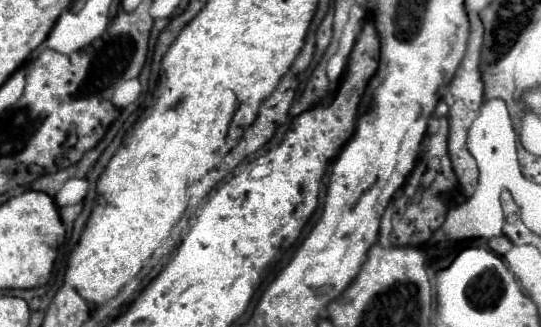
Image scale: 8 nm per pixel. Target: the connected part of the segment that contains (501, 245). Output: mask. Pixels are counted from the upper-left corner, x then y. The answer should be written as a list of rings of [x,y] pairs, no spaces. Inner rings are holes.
[[[495,236],[495,238],[491,238],[491,240],[487,240],[487,246],[495,252],[495,254],[499,254],[499,256],[503,256],[513,244],[505,238],[505,236]]]

